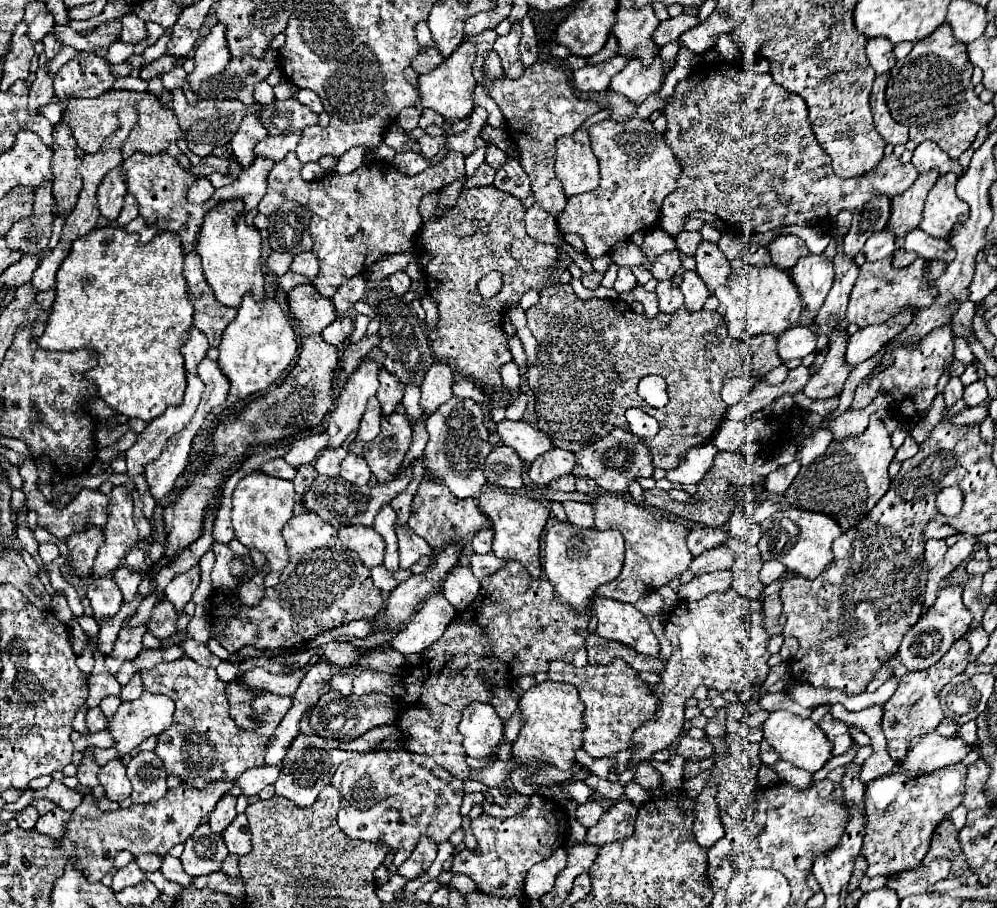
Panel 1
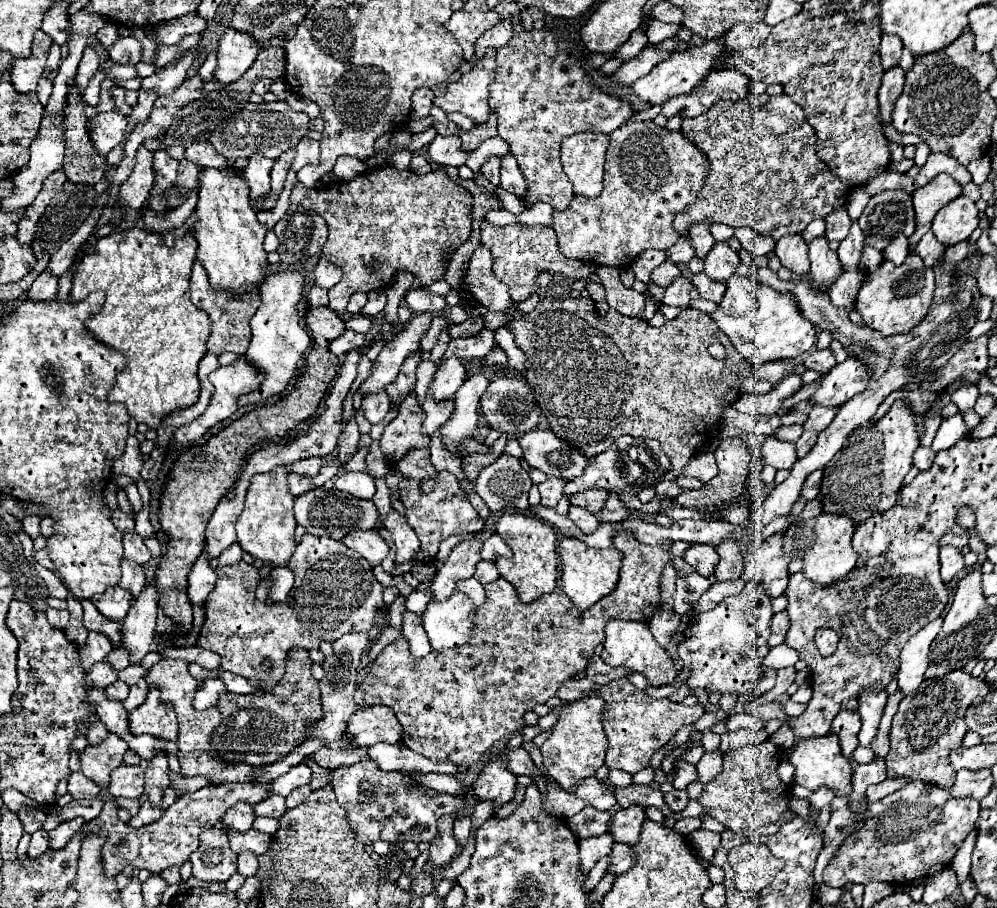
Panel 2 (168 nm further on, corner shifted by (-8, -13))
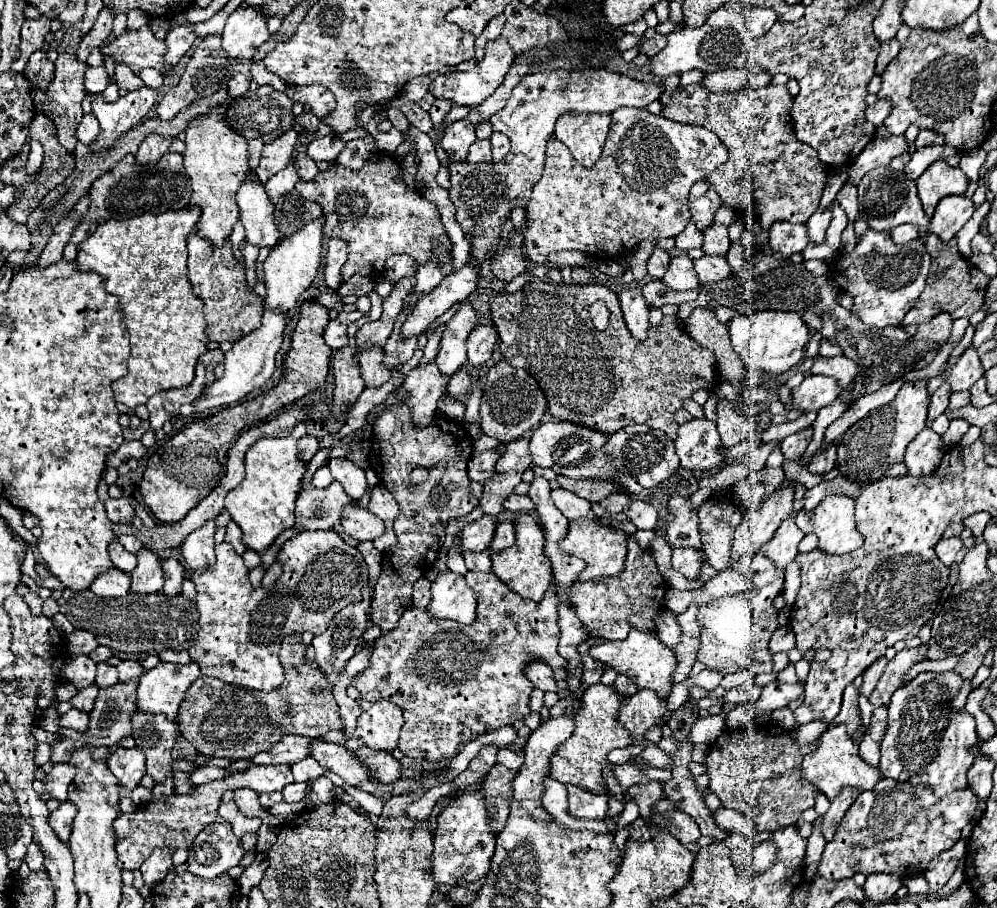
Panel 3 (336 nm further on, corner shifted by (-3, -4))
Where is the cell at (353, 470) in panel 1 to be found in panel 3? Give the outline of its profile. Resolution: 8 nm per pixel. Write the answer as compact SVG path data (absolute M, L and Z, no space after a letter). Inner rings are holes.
M331 459L329 461L331 473L335 477L335 481L339 481L343 485L343 489L347 491L347 495L355 501L359 501L367 489L367 481L365 481L365 471L359 469L353 461L349 459Z

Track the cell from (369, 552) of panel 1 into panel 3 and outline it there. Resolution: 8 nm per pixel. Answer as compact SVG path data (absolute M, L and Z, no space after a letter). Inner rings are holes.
M347 505L343 509L341 525L347 535L359 541L373 541L385 531L383 521L377 515L373 515L369 509L359 505Z

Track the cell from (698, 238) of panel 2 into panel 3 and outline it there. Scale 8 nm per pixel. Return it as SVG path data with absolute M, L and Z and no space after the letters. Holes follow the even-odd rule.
M701 179L691 187L689 209L693 215L693 223L697 225L699 231L707 229L713 223L713 217L715 217L715 211L719 209L719 205L721 205L721 199L713 191L713 187L707 183L707 179Z

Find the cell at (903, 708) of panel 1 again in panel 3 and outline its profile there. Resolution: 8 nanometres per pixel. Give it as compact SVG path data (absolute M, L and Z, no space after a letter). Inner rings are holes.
M953 671L919 673L913 681L893 693L889 703L889 727L881 743L879 769L883 777L929 785L937 799L967 787L967 771L977 759L969 749L981 739L975 731L975 719L965 711L969 681L959 679Z

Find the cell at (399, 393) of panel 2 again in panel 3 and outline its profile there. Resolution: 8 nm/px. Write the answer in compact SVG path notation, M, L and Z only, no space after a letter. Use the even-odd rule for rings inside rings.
M413 303L407 305L395 319L395 325L393 325L393 333L391 337L387 339L387 345L383 347L385 349L385 363L389 369L395 369L397 365L403 365L407 363L411 357L413 357L413 351L417 347L417 335L411 335L411 337L403 337L401 333L401 325L403 321L407 319L407 315L411 315L411 309L413 309Z

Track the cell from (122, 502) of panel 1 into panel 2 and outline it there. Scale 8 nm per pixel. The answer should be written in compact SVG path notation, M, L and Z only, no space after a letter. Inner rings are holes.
M124 532L124 558L134 560L138 564L148 564L148 560L152 558L150 550L144 544L144 538L134 534L134 532Z

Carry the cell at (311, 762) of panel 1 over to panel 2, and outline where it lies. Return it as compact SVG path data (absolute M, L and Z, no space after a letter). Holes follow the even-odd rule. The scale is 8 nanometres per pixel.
M304 784L304 786L294 788L294 790L290 792L290 796L286 798L286 806L288 806L288 808L294 808L294 806L304 804L312 792L314 792L314 790L310 788L310 784Z

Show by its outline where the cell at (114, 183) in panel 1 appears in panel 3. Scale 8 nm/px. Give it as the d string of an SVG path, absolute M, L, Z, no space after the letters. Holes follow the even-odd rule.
M149 135L139 145L135 159L137 159L137 163L157 163L161 159L161 155L165 155L169 151L169 145L171 145L171 139L167 139L163 135Z

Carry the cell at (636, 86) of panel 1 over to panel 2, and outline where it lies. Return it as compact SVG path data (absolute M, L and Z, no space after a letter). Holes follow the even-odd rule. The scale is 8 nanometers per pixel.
M716 38L716 40L708 40L704 46L686 48L684 52L672 52L672 56L660 62L658 66L654 66L648 76L636 80L636 84L632 84L632 92L646 104L664 104L674 96L688 94L696 84L700 84L700 80L704 80L704 76L708 76L708 72L712 72L712 60L722 60L734 54L732 50L722 46L724 46L724 40Z

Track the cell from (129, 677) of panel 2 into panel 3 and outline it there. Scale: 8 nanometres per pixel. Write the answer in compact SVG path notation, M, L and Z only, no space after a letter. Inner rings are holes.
M97 663L95 683L99 687L111 687L111 685L115 685L117 683L117 671L115 671L115 667L111 667L107 663Z

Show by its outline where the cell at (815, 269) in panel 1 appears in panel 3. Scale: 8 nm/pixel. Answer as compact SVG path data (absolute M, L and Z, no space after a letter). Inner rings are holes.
M819 207L807 221L807 227L809 227L809 239L813 243L821 243L825 239L825 233L827 233L827 227L831 223L831 209L829 207Z

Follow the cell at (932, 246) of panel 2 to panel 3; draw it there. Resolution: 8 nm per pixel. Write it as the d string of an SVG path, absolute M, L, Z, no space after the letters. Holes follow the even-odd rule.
M889 165L875 167L861 179L857 189L859 189L859 209L861 209L859 217L863 221L867 221L871 229L891 231L893 227L901 225L901 223L915 223L921 229L921 239L927 235L925 231L927 231L929 219L925 217L925 211L921 207L921 199L917 195L915 181L909 179L905 175L905 171L893 171Z

